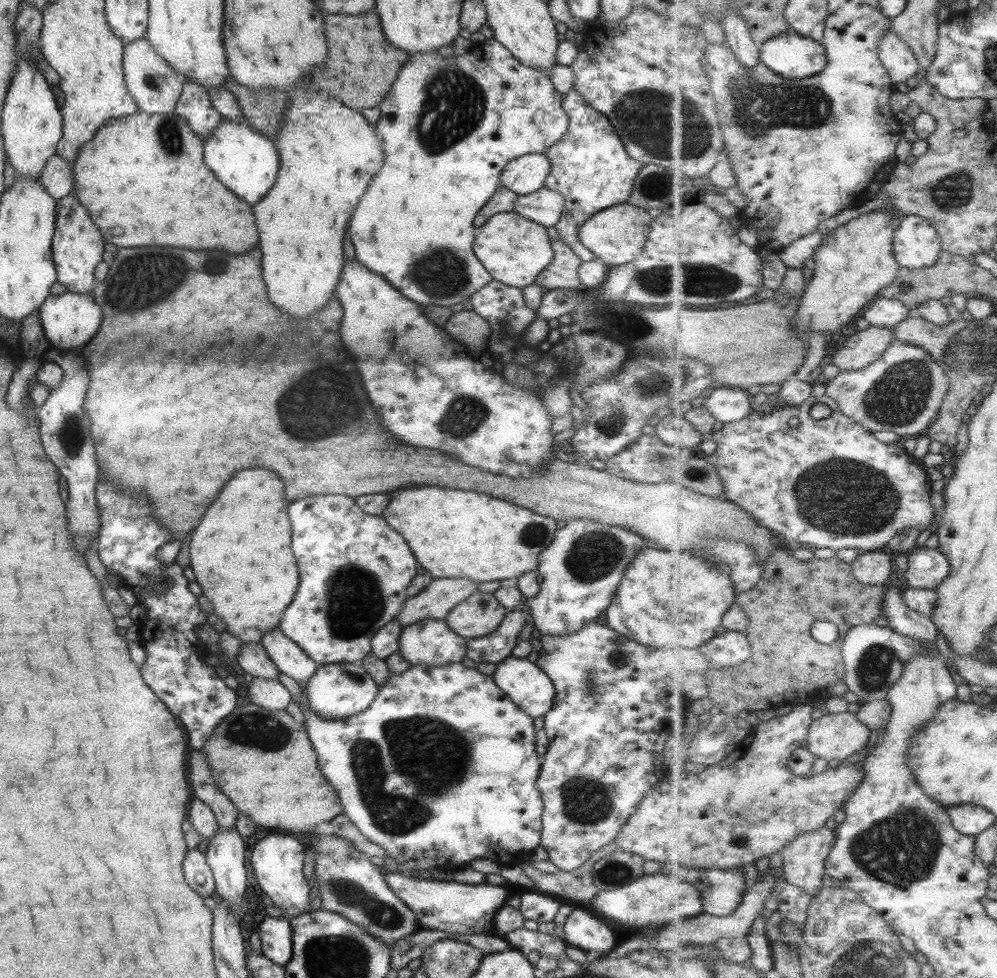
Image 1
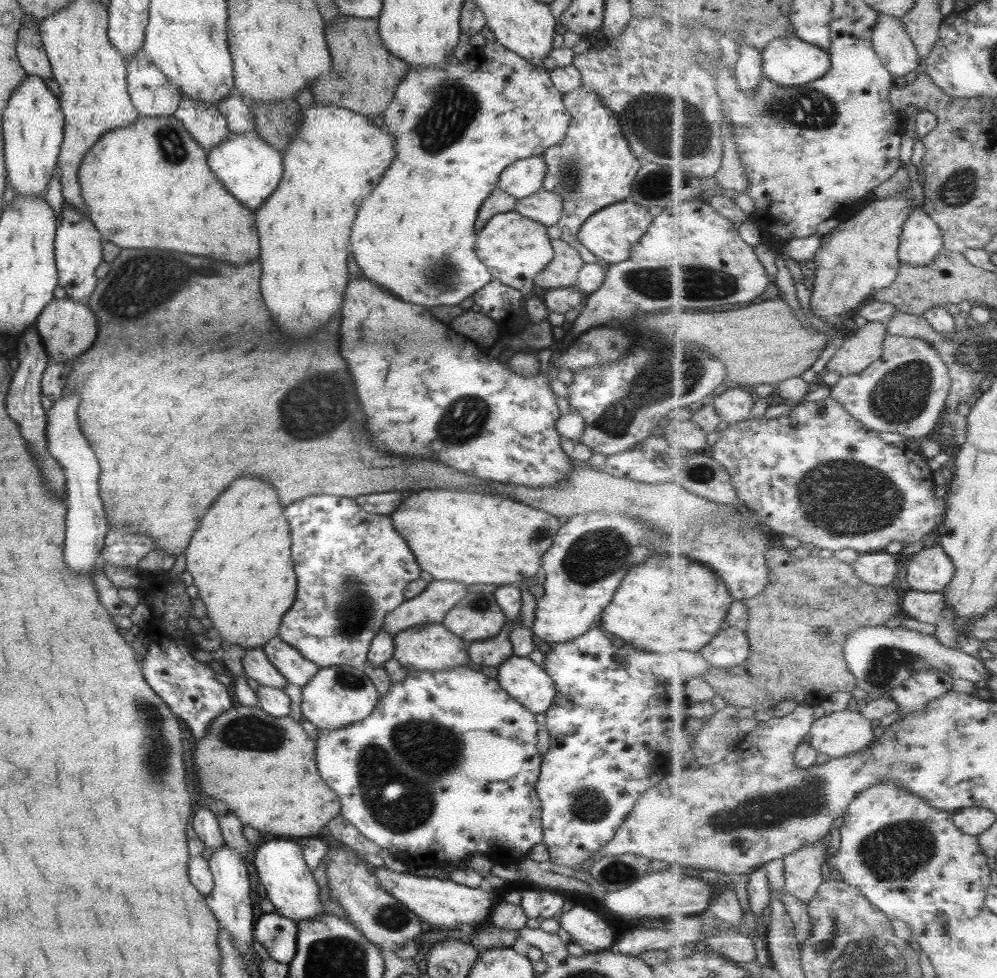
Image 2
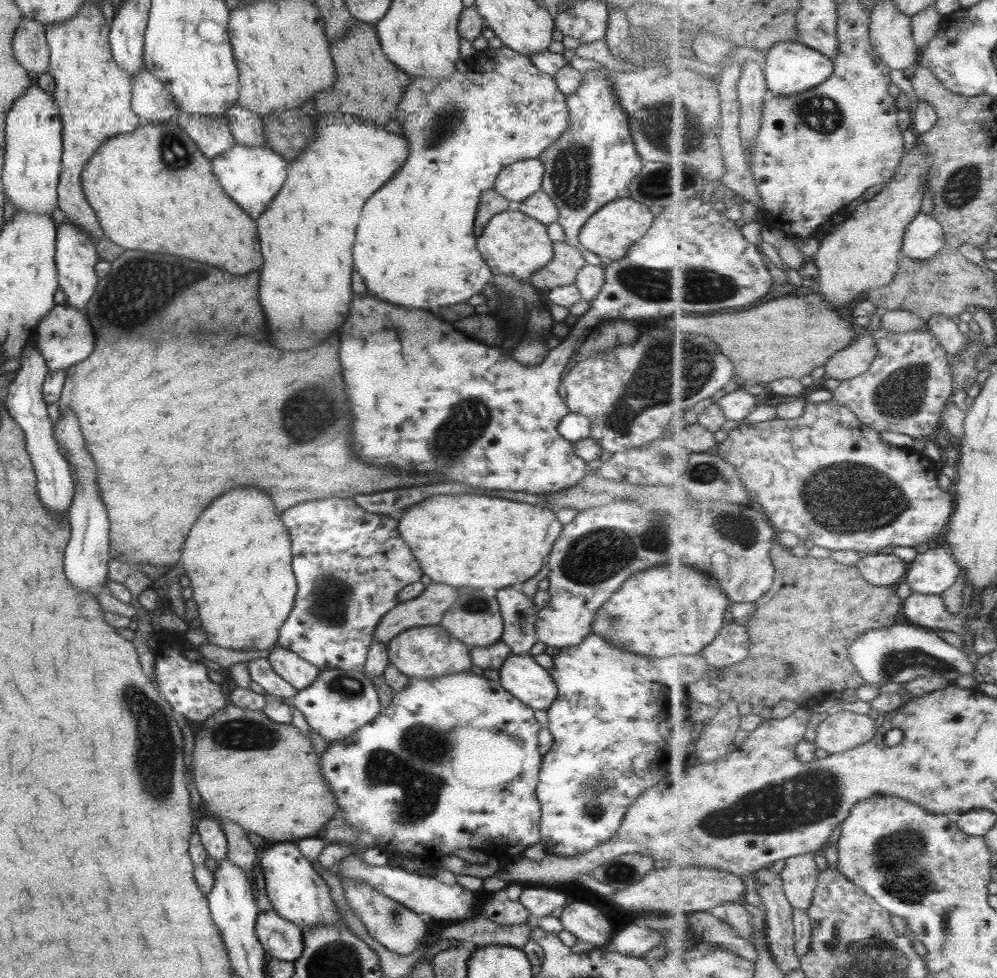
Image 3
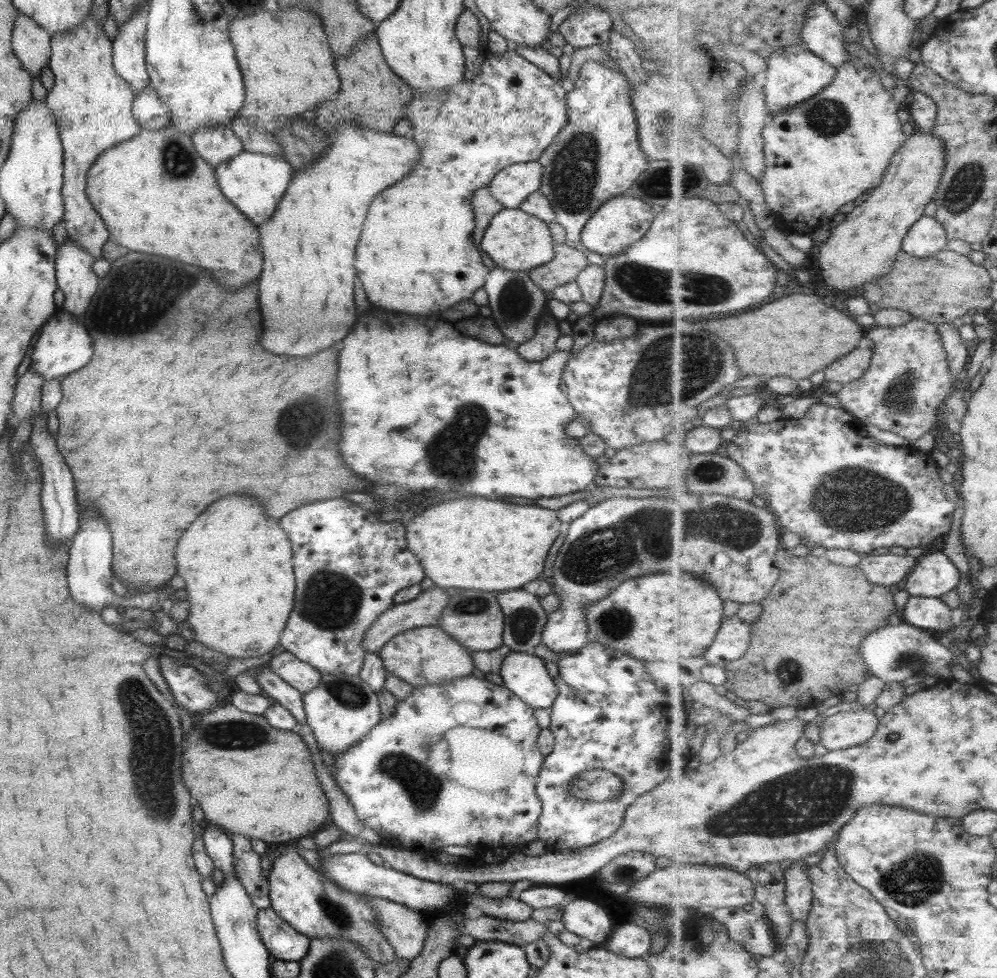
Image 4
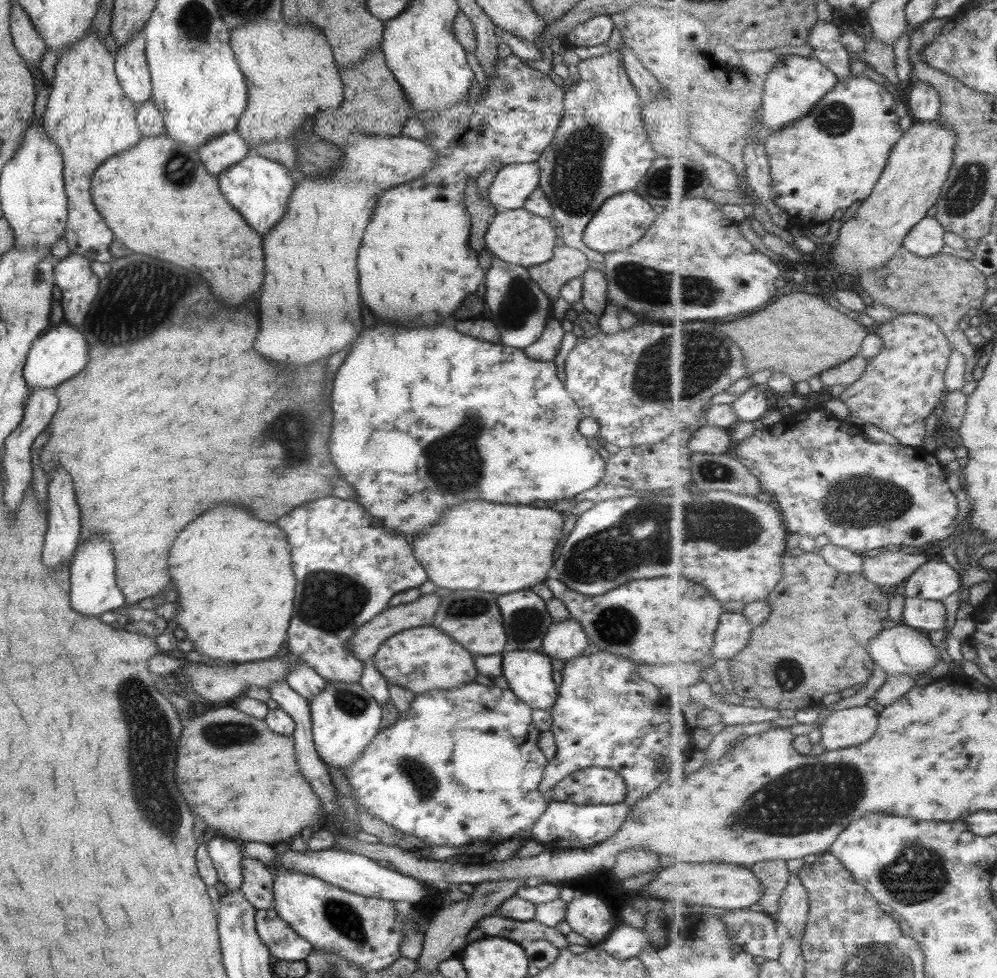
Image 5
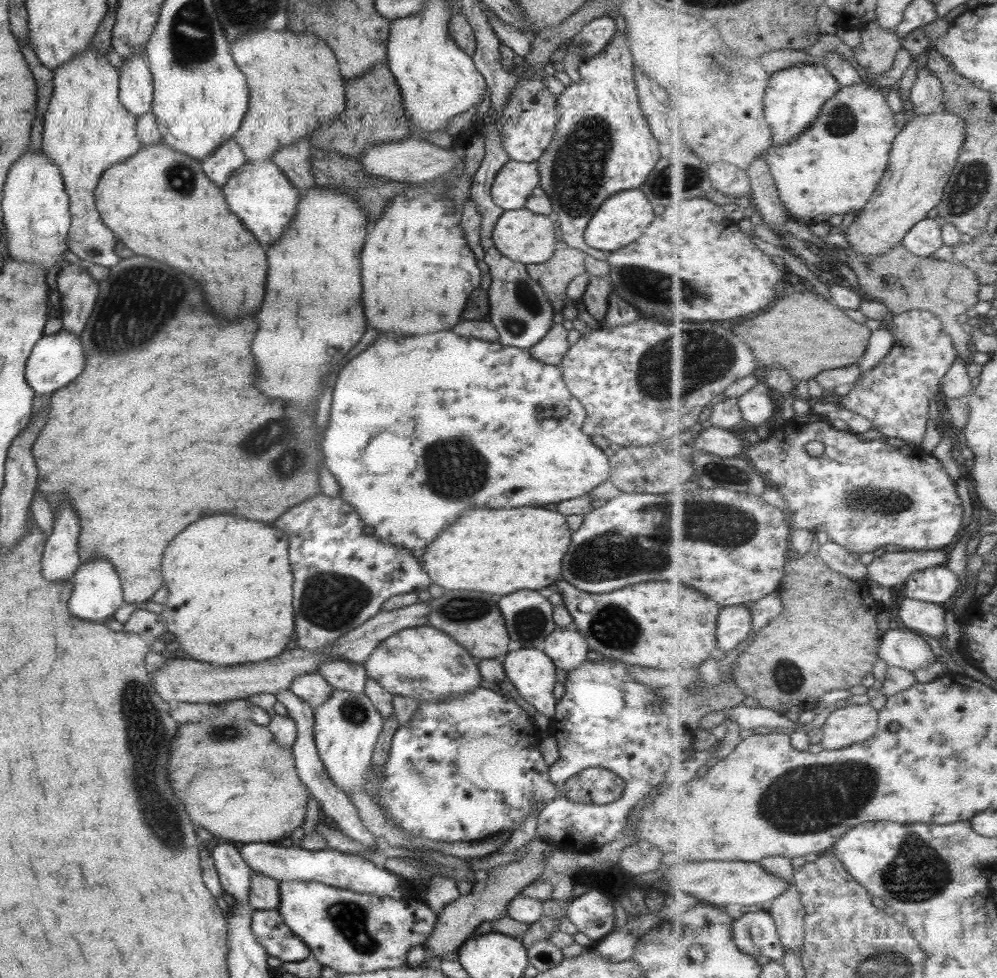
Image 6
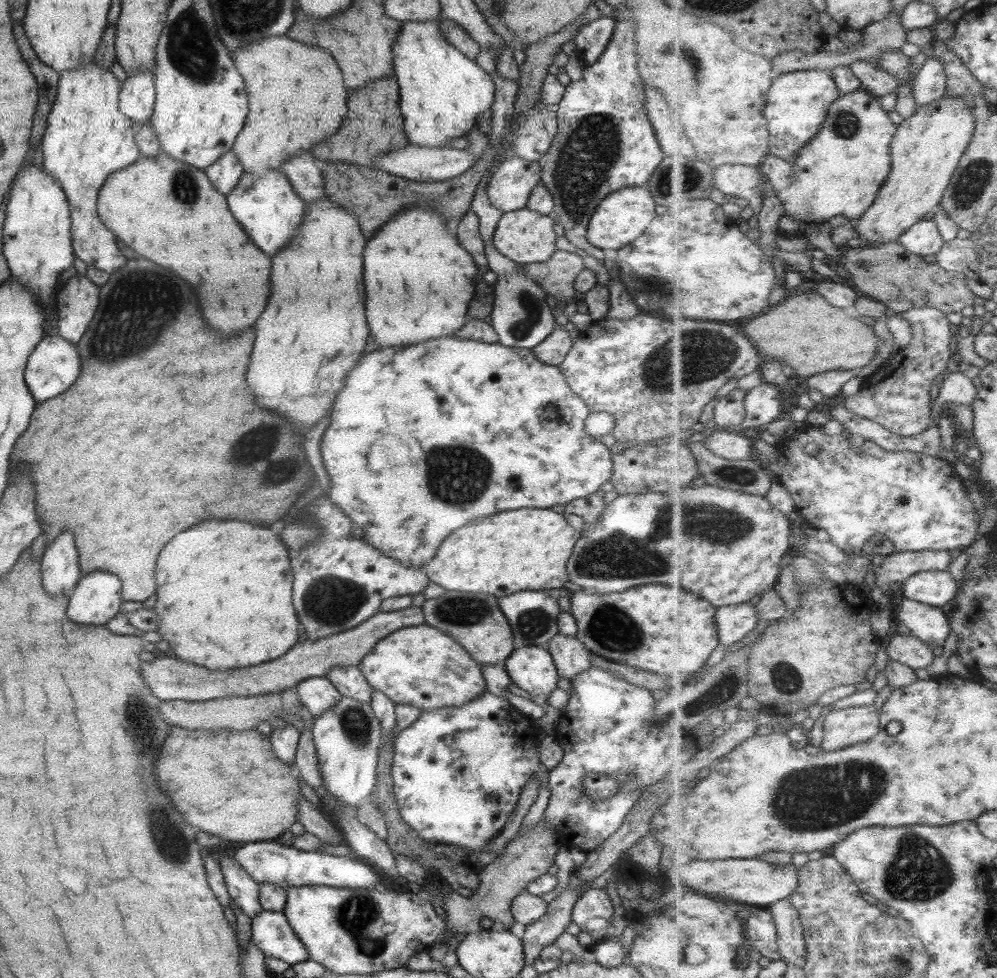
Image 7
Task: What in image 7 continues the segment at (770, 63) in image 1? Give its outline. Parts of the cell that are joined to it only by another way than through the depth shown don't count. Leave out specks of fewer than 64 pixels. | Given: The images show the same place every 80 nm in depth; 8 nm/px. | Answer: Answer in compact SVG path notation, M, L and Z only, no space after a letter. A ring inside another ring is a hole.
M802 70L780 74L771 87L764 111L770 129L770 155L794 163L801 148L815 140L833 103L842 96L830 71Z

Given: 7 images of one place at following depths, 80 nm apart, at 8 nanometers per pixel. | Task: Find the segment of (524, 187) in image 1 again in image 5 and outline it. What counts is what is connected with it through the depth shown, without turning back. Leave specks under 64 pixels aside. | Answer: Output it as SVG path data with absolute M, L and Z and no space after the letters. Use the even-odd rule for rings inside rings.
M535 161L501 166L489 188L488 200L500 210L521 208L527 197L538 189L539 168Z

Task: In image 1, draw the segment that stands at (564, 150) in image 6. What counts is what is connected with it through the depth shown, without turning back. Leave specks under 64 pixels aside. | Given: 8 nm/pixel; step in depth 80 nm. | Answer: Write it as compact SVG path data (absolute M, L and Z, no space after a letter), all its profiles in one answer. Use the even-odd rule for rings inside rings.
M573 90L563 96L561 103L567 115L568 126L565 134L555 145L544 152L550 162L550 172L543 188L558 192L563 196L563 210L558 218L556 231L558 240L565 244L579 258L587 262L595 257L580 244L578 228L592 215L600 210L623 204L632 190L633 180L642 164L629 158L617 134L611 129L611 123L580 98Z

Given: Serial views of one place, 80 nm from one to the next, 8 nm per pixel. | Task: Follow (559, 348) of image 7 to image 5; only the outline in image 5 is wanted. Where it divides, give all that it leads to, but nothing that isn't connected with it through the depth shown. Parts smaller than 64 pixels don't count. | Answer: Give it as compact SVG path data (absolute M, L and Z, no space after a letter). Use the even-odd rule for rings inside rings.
M547 315L542 333L534 343L522 349L522 352L531 360L539 362L552 361L559 350L563 333L564 327L560 325L560 321Z

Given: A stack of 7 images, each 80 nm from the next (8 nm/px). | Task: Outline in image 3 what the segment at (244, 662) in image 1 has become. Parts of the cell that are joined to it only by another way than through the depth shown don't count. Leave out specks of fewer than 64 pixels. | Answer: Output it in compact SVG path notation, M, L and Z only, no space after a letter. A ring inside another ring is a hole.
M253 658L245 663L250 680L259 684L267 694L279 698L293 696L295 690L288 682L285 682L269 665L266 658Z

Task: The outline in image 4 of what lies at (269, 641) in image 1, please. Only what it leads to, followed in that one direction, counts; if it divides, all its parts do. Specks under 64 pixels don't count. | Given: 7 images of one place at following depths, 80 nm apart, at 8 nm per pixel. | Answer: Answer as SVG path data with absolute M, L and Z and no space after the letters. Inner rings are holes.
M279 652L277 656L266 658L266 664L273 674L301 694L313 690L319 684L320 672L297 660L293 654Z

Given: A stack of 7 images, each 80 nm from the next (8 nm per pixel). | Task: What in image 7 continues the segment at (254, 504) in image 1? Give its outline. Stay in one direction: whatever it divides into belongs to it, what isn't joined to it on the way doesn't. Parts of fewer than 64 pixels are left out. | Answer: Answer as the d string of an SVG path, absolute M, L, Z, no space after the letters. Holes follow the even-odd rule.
M209 520L195 524L187 528L185 532L179 532L175 538L167 542L167 546L161 550L157 564L155 564L155 582L157 582L156 602L153 606L155 616L159 618L157 633L169 645L168 655L185 664L195 664L201 668L211 670L231 670L231 668L243 668L243 666L259 666L263 662L271 662L279 656L283 656L297 641L297 628L300 628L295 612L291 608L291 568L287 558L287 548L281 542L279 534L271 532L269 528L259 528L249 522L237 522L237 520Z

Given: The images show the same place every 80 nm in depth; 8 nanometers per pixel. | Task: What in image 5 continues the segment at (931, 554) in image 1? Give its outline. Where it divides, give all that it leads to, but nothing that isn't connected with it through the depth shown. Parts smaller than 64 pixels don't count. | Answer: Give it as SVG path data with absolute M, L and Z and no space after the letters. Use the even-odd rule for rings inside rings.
M945 554L937 555L938 559L929 559L920 566L905 583L905 598L921 598L925 600L942 601L955 594L961 588L961 578L956 565Z

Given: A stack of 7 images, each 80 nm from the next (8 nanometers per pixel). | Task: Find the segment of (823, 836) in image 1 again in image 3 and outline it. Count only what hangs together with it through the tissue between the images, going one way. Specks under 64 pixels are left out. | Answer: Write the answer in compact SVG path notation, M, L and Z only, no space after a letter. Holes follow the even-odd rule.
M810 852L788 858L781 872L784 891L794 908L807 911L814 900L820 872L815 862L816 853L820 854L820 852Z

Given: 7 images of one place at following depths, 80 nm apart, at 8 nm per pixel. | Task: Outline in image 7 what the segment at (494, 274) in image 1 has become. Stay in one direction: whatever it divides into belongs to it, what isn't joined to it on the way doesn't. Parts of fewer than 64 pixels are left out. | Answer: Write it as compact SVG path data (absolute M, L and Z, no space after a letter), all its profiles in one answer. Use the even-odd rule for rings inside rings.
M523 208L502 213L492 236L492 246L501 256L524 266L547 261L556 250L555 238L551 218Z

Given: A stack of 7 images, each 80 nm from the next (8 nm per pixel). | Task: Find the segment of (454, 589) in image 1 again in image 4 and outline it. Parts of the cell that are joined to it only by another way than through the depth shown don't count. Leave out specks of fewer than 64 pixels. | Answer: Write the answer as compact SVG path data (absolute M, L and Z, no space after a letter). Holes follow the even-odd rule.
M433 586L422 591L414 600L394 604L384 610L363 635L363 654L379 651L392 636L405 630L436 625L447 601L449 596L445 590Z

